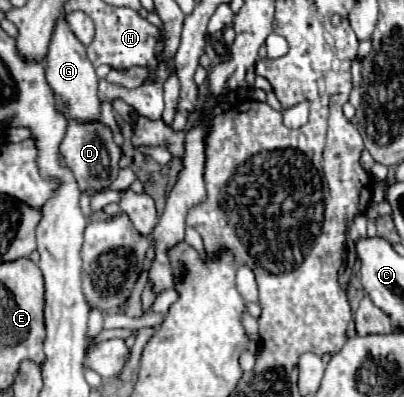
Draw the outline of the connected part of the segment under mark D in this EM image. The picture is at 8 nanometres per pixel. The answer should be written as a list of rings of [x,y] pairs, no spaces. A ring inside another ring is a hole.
[[[69,118],[65,138],[59,144],[59,152],[63,156],[63,162],[73,172],[81,190],[103,188],[103,186],[111,184],[119,174],[119,160],[123,156],[121,148],[113,140],[113,130],[105,122],[101,122],[101,120],[79,122],[79,120],[73,120],[73,118]]]

